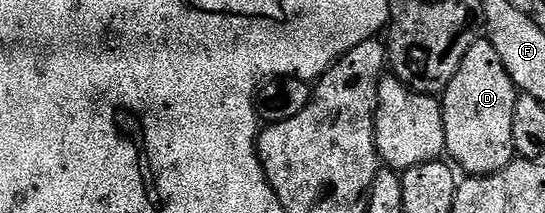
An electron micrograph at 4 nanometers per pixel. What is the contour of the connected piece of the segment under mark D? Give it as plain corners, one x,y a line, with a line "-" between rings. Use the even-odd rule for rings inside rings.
487,40
474,42
459,64
459,72
455,72
451,84
447,84
444,94
439,98
445,154
453,157
452,161
458,167
461,165
466,175
494,174
514,161
513,121
518,97
517,85
511,76
507,76
507,68
503,68
499,52
495,52

